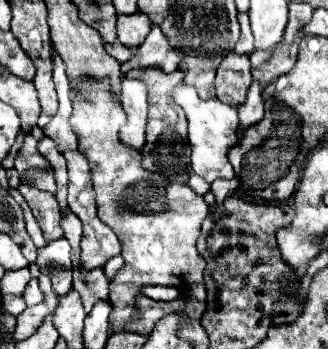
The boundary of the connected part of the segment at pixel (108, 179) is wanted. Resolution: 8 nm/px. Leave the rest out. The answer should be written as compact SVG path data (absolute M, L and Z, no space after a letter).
M83 80L77 88L81 88L83 94L71 88L73 114L69 124L91 166L99 220L105 222L121 240L121 256L125 260L125 266L111 282L113 292L109 292L109 300L113 304L111 332L123 332L129 320L139 316L135 298L145 286L183 286L203 282L205 258L197 250L197 238L209 206L203 196L195 194L187 184L171 182L161 174L145 170L141 166L143 154L121 142L119 128L125 124L125 112L121 104L113 100L107 80Z

